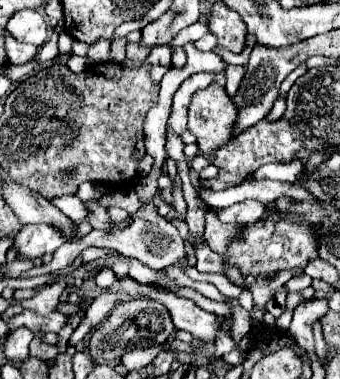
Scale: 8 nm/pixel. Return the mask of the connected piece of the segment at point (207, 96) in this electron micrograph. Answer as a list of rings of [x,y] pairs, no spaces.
[[[210,84],[192,96],[188,130],[198,138],[202,154],[214,154],[232,138],[236,114],[238,110],[222,84]]]

